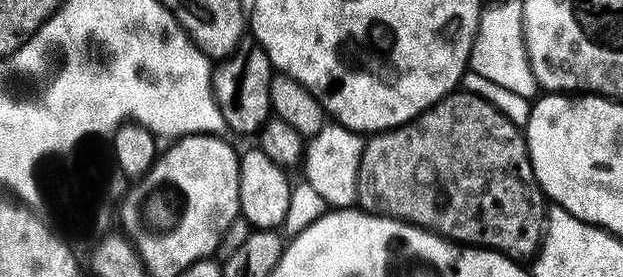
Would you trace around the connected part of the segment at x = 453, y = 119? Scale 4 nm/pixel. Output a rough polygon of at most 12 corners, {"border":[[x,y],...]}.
{"border":[[461,89],[365,142],[356,203],[531,260],[525,132]]}

